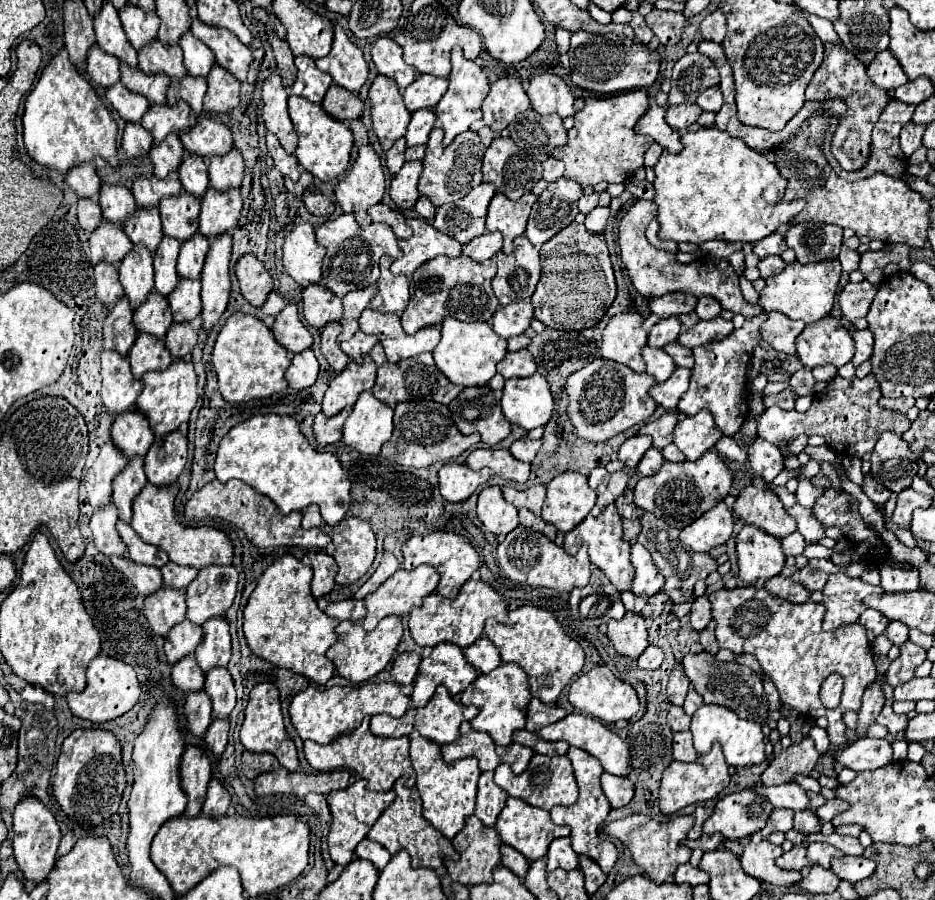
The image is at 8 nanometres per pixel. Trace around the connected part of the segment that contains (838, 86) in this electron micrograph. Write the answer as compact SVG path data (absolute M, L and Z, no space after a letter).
M825 45L825 59L823 59L821 67L815 71L811 83L805 91L807 101L825 101L831 97L845 99L847 106L846 114L840 118L835 135L833 135L831 151L845 171L859 169L865 161L849 159L849 157L865 157L867 155L869 145L871 145L871 129L877 123L879 113L891 99L887 97L885 91L877 91L877 87L871 83L867 75L865 65L859 59L855 59L855 55L851 59L851 53L843 45Z

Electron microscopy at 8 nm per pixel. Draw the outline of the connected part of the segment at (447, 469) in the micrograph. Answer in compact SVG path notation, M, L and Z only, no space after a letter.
M445 463L439 469L441 495L449 503L465 501L477 491L477 487L481 487L489 479L489 475L491 475L489 469L473 471L471 467L461 465L461 463Z

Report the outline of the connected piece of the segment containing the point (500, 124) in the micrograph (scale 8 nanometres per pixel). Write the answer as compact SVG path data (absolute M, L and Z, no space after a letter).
M499 77L483 101L483 121L493 131L503 131L519 113L527 111L529 97L513 77Z

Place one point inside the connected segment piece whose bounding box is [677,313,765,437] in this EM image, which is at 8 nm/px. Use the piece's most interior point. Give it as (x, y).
(718, 382)

